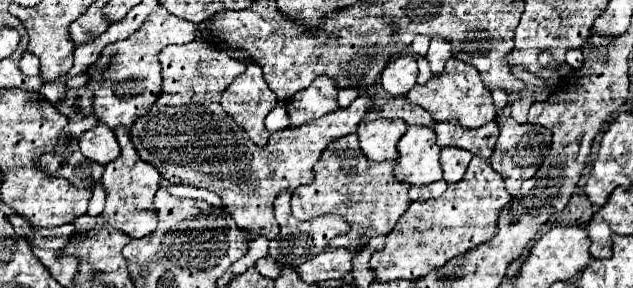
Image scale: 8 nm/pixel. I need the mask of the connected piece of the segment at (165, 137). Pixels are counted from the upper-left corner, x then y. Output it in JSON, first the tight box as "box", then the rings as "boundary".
{"box":[132,41,374,239],"boundary":[[[206,41],[168,45],[160,51],[160,63],[162,89],[174,89],[174,93],[160,95],[148,115],[134,123],[132,143],[138,155],[146,163],[152,163],[172,185],[202,187],[220,195],[222,205],[238,229],[248,231],[250,239],[276,239],[280,231],[274,219],[276,195],[282,189],[294,191],[300,185],[312,183],[312,167],[328,143],[356,133],[358,123],[366,119],[374,105],[370,95],[360,95],[350,107],[332,111],[332,115],[324,115],[324,119],[272,133],[268,145],[258,147],[220,105],[222,91],[246,71],[246,63],[230,59]]]}

